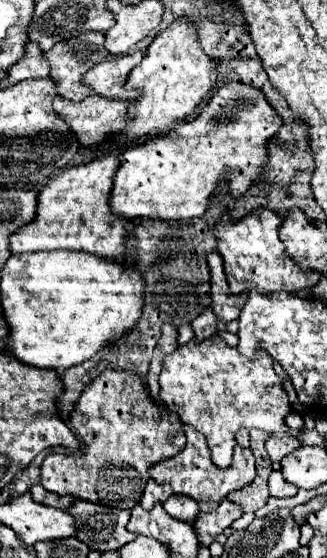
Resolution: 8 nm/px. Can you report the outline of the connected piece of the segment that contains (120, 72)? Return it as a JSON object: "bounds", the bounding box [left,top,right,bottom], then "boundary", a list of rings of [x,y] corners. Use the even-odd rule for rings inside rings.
{"bounds":[82,51,144,99],"boundary":[[[138,51],[134,57],[118,57],[112,61],[102,61],[94,69],[82,75],[82,83],[92,89],[96,95],[104,95],[106,99],[128,99],[124,91],[124,83],[128,73],[142,61],[144,53]]]}

